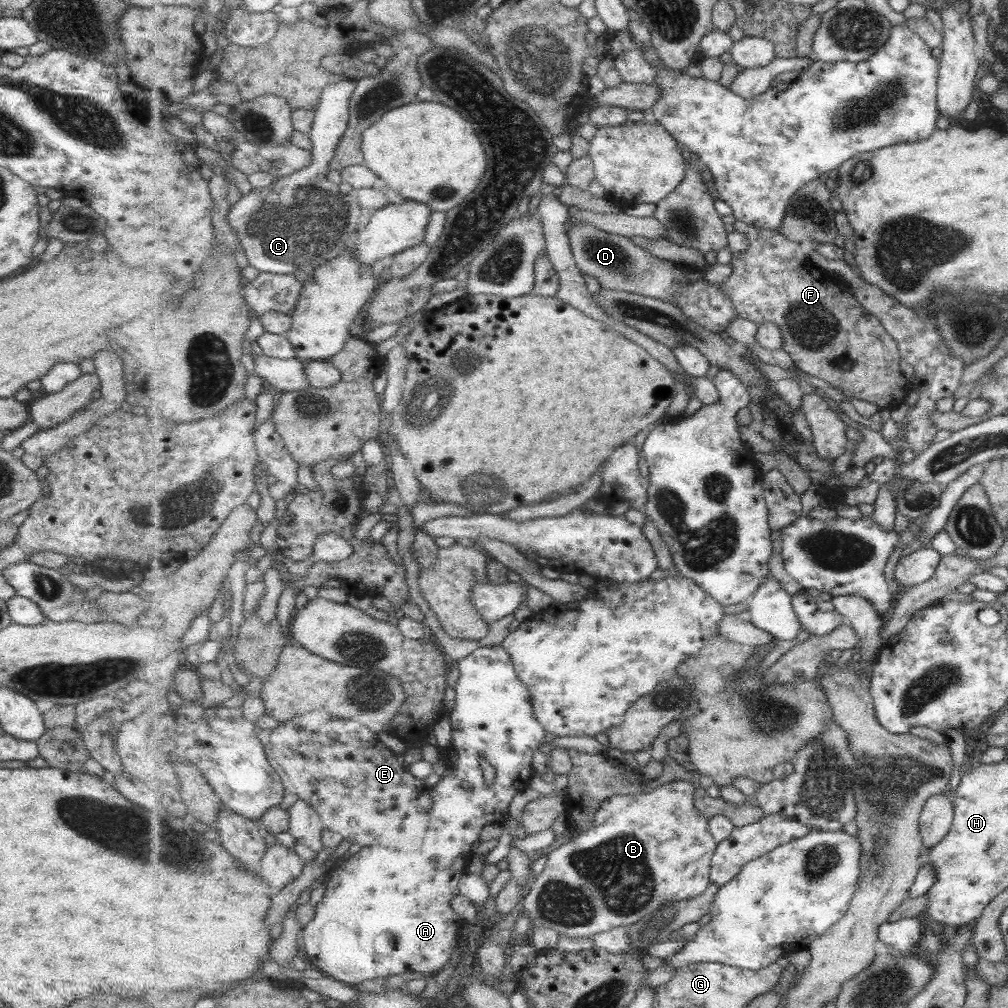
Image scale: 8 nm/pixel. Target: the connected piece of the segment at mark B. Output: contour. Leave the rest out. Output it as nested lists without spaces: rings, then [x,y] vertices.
[[[673,781],[663,785],[657,785],[655,789],[647,793],[611,795],[602,803],[595,824],[590,830],[577,834],[568,843],[561,845],[548,855],[547,863],[543,871],[535,878],[530,888],[530,893],[525,896],[520,905],[520,910],[531,918],[531,928],[552,928],[560,935],[563,934],[571,938],[593,938],[597,934],[609,932],[617,927],[626,927],[630,924],[637,923],[643,917],[655,912],[667,902],[689,900],[690,898],[697,898],[703,895],[712,882],[710,879],[712,874],[712,859],[719,844],[713,837],[708,819],[698,808],[695,808],[693,800],[695,800],[695,784],[688,781]]]

